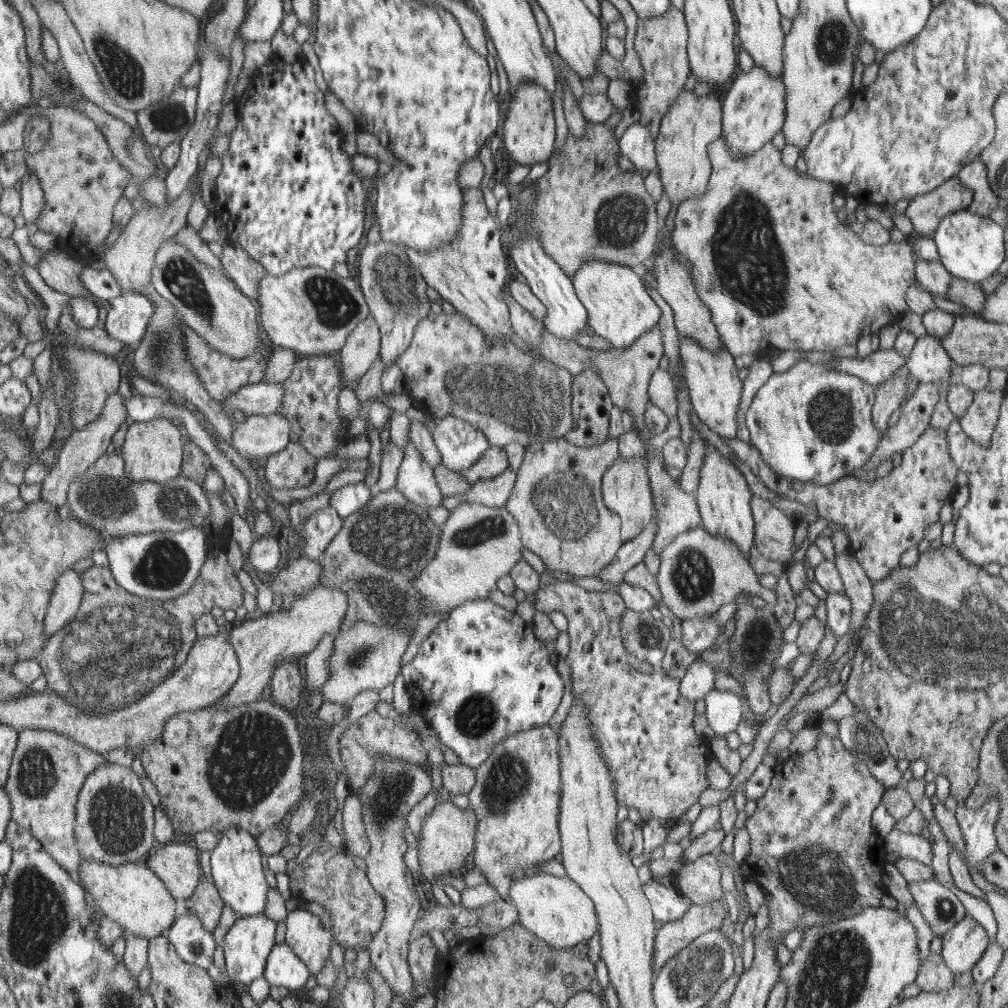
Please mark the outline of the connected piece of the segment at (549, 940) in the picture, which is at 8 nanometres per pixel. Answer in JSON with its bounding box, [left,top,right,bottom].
[509,870,600,949]

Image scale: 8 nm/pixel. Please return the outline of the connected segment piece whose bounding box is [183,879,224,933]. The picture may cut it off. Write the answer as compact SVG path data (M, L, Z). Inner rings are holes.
M202 879L202 883L198 884L198 890L185 900L183 907L194 911L200 917L204 929L211 933L217 927L224 910L223 900L220 898L215 884L207 879Z

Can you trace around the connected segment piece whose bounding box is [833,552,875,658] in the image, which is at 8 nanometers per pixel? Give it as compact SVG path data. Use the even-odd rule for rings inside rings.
M851 553L836 554L834 564L839 570L845 594L852 606L851 629L841 639L838 639L834 646L833 653L838 658L838 656L844 654L848 645L852 642L854 634L864 626L864 620L872 609L875 596L873 595L872 580L868 578L858 559Z

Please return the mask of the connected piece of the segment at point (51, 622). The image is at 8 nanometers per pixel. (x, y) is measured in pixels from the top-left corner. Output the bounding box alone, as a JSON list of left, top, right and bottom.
[46,569,84,641]

